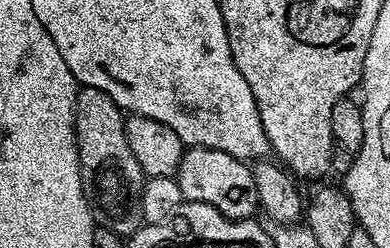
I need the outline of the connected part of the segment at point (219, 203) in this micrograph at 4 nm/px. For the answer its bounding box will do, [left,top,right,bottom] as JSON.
[174,146,260,220]

